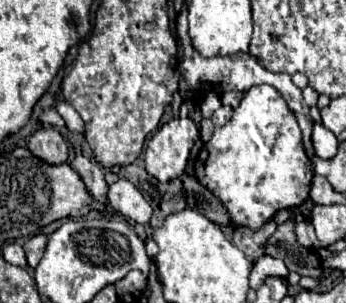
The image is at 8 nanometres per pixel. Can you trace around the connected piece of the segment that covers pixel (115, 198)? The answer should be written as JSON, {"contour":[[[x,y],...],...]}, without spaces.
{"contour":[[[117,180],[109,186],[109,204],[137,224],[149,224],[149,218],[153,214],[151,204],[129,180]]]}

